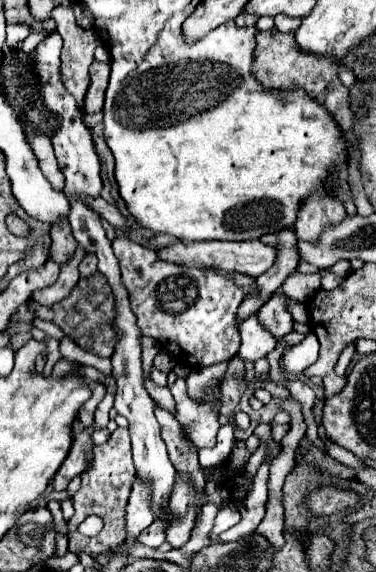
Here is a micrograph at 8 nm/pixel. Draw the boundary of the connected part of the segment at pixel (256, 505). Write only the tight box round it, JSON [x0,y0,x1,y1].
[219,466,269,542]

